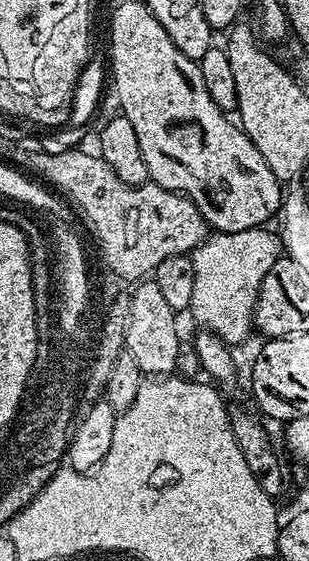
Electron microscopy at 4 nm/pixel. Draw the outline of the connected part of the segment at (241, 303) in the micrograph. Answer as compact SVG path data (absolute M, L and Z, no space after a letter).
M269 228L244 230L234 234L213 232L192 251L194 264L194 288L188 309L195 321L208 333L236 344L255 330L257 297L271 264L282 257L283 242Z

